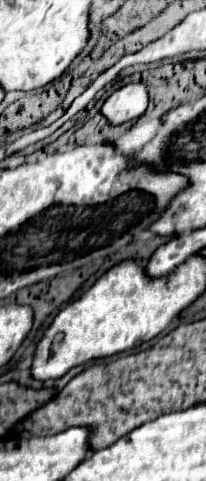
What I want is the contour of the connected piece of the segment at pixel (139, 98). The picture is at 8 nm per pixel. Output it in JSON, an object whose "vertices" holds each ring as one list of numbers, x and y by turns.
{"vertices":[[126,84,116,90,102,106,102,114,110,124,124,124,146,112,148,92,144,84]]}

